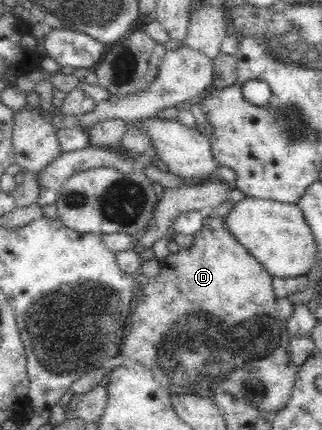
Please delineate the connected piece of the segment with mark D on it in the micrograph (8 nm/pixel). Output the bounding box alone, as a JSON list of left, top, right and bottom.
[119,217,298,412]

